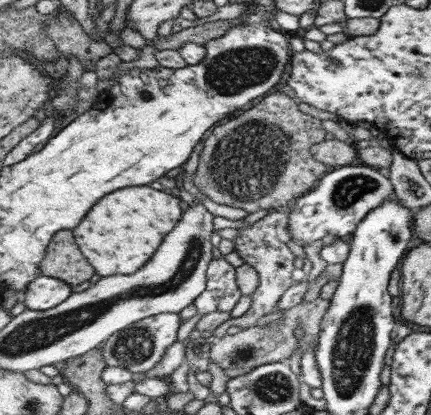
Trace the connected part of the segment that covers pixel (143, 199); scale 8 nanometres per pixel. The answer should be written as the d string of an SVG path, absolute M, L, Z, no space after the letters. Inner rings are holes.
M133 186L103 198L103 202L99 202L99 206L95 206L95 210L91 210L91 214L87 214L75 228L75 236L83 254L101 277L135 274L153 258L165 236L181 220L181 214L181 200L175 195L149 186Z

